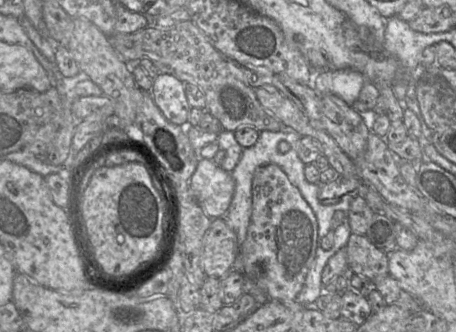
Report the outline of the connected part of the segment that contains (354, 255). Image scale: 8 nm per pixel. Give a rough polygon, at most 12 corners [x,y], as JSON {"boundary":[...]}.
{"boundary":[[352,233],[348,267],[372,283],[388,273],[388,254]]}

